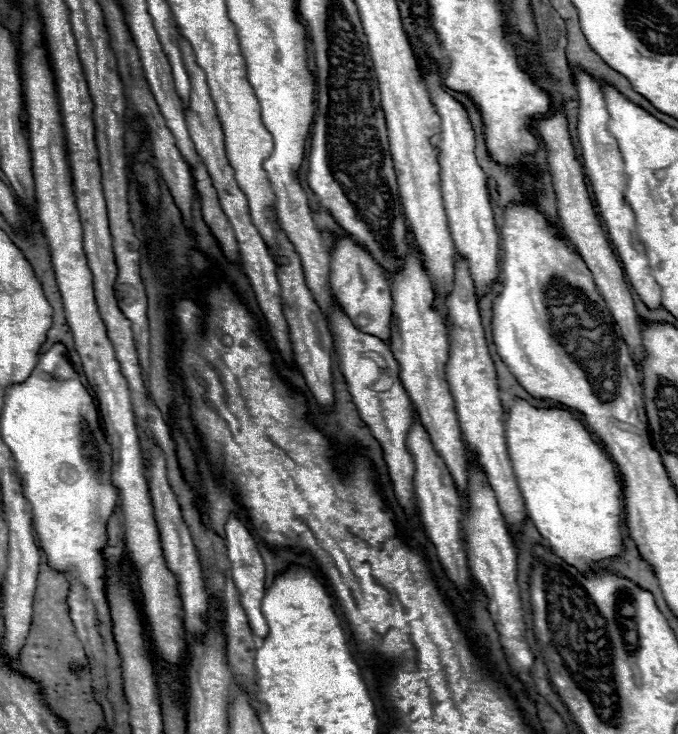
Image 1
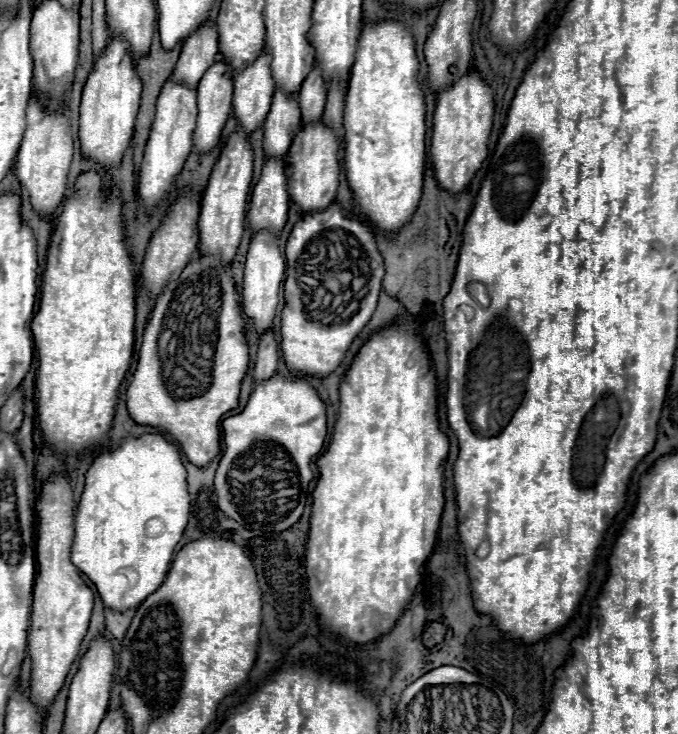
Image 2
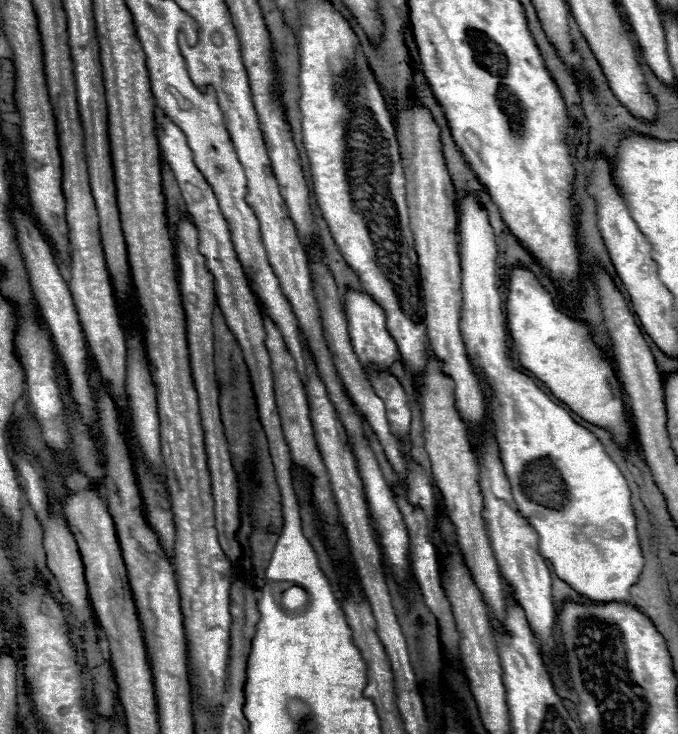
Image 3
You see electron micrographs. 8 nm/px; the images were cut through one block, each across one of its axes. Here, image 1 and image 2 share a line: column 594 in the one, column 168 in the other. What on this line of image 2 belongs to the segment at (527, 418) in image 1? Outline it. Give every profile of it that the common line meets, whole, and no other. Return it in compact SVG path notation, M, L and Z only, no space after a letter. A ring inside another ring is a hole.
M144 434L140 438L128 438L116 450L108 450L108 452L100 454L94 460L94 464L90 466L90 470L86 472L86 484L84 484L80 506L76 512L76 538L74 538L74 546L72 546L72 562L94 582L106 608L110 608L112 612L126 612L126 610L138 606L142 600L146 600L146 596L150 596L150 592L156 592L158 584L162 584L162 580L166 578L174 546L178 544L178 540L188 524L188 514L190 514L190 496L188 496L188 488L186 488L186 468L180 460L178 448L174 444L170 444L162 434Z

